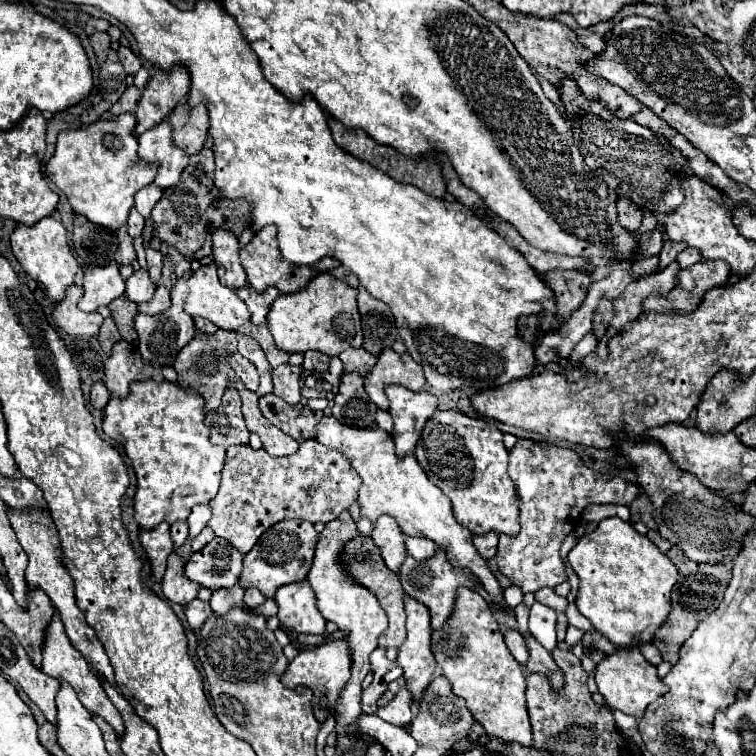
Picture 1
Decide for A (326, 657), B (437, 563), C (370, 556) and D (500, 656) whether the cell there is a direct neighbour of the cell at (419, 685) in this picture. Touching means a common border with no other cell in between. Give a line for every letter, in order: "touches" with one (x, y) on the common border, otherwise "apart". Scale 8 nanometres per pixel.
A: apart
B: touches (424, 605)
C: touches (405, 621)
D: touches (431, 649)

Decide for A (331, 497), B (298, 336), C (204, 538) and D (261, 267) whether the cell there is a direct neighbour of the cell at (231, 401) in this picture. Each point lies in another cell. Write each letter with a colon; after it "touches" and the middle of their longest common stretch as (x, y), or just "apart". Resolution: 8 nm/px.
A: touches (237, 444)
B: apart
C: apart
D: apart

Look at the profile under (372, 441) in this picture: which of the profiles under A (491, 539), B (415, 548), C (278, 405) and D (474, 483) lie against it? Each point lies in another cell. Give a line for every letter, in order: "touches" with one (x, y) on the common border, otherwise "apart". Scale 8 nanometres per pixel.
A: touches (478, 550)
B: touches (424, 537)
C: touches (317, 425)
D: touches (442, 493)

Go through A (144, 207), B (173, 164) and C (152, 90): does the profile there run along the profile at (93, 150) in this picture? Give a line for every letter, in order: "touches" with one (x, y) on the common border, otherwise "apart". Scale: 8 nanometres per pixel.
A: touches (138, 190)
B: touches (147, 165)
C: touches (136, 124)

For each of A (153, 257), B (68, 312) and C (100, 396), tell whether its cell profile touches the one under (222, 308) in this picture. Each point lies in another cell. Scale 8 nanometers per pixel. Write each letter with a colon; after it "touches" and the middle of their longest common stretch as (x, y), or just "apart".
A: apart
B: apart
C: apart

